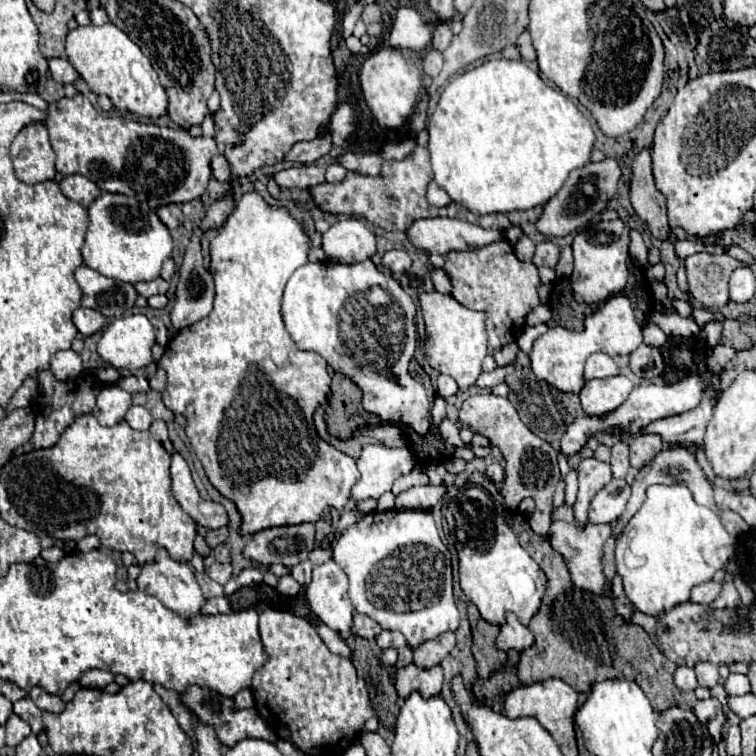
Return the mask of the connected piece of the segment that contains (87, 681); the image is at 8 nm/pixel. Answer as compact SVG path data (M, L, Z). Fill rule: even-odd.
M94 669L86 672L79 680L79 683L84 688L104 689L114 680L115 676L111 672Z

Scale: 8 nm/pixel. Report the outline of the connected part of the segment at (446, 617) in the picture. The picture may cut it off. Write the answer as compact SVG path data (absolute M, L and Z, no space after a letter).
M386 510L370 512L352 524L334 546L334 562L350 578L350 598L356 612L376 620L386 630L398 630L416 648L420 642L432 640L446 630L456 630L460 616L452 596L452 564L450 550L438 536L430 510Z

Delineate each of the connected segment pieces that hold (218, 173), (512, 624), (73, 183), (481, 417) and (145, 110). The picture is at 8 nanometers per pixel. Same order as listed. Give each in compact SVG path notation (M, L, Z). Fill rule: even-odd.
M216 156L212 160L212 174L220 182L230 182L232 180L232 170L230 170L230 164L224 156Z
M508 612L506 614L506 624L500 626L500 634L498 634L496 646L506 652L506 650L512 650L512 648L514 650L526 650L532 644L534 644L532 632L526 626L522 626L512 612Z
M72 174L72 176L66 176L62 182L60 182L60 190L66 198L82 204L82 206L90 206L98 196L100 196L100 188L90 182L86 176L80 176L80 174Z
M478 394L470 396L464 400L458 420L466 426L470 426L474 432L486 436L492 444L496 444L502 450L502 456L506 460L506 498L512 502L520 502L524 498L532 498L536 502L534 514L530 516L530 526L536 534L546 536L550 528L550 518L552 518L552 496L556 490L556 484L560 482L560 470L558 470L558 460L556 460L556 450L536 434L528 430L528 426L520 420L516 408L502 396L494 394Z
M112 22L104 26L78 26L66 36L66 54L82 80L94 94L106 94L118 110L126 110L146 118L166 114L168 96L158 82L158 74L142 50Z

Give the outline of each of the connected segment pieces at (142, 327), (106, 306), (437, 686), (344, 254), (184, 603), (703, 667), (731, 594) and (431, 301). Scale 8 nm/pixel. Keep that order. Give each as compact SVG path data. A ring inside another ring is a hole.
M132 314L114 320L98 342L102 360L118 370L134 372L154 362L154 326L144 314Z
M80 266L76 268L76 282L80 284L84 296L82 306L100 310L106 318L118 318L124 310L134 306L134 286L114 278L106 278L100 272Z
M410 662L404 668L394 668L392 682L400 698L410 696L410 692L422 692L422 696L430 698L440 694L442 690L442 682L444 682L442 666L438 664L432 668L420 668L414 662Z
M346 218L322 234L322 250L332 262L358 264L376 254L376 238L360 220Z
M160 550L156 556L156 562L142 566L142 572L138 576L138 590L156 596L164 606L168 606L168 610L172 610L174 614L178 614L184 620L192 620L200 614L200 608L204 606L204 596L202 590L194 578L194 572L190 570L190 566L186 562L176 562L168 556L166 550Z
M700 662L700 664L696 664L694 670L696 670L696 676L698 676L698 684L704 686L704 688L714 688L718 684L718 680L720 680L716 664Z
M724 582L720 596L718 596L710 606L712 606L712 608L718 608L718 606L724 606L724 608L738 608L738 606L740 606L740 596L738 596L736 586L734 586L732 582Z
M424 292L418 296L426 328L424 350L426 360L440 374L456 380L460 390L468 390L480 376L480 364L486 356L486 314L462 306L448 294Z

